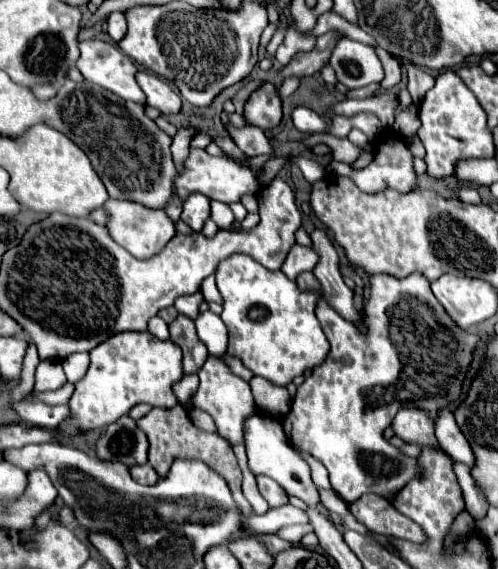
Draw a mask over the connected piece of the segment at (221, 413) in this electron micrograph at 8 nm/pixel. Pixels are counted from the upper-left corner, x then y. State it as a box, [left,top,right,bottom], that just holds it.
[187,356,257,444]

